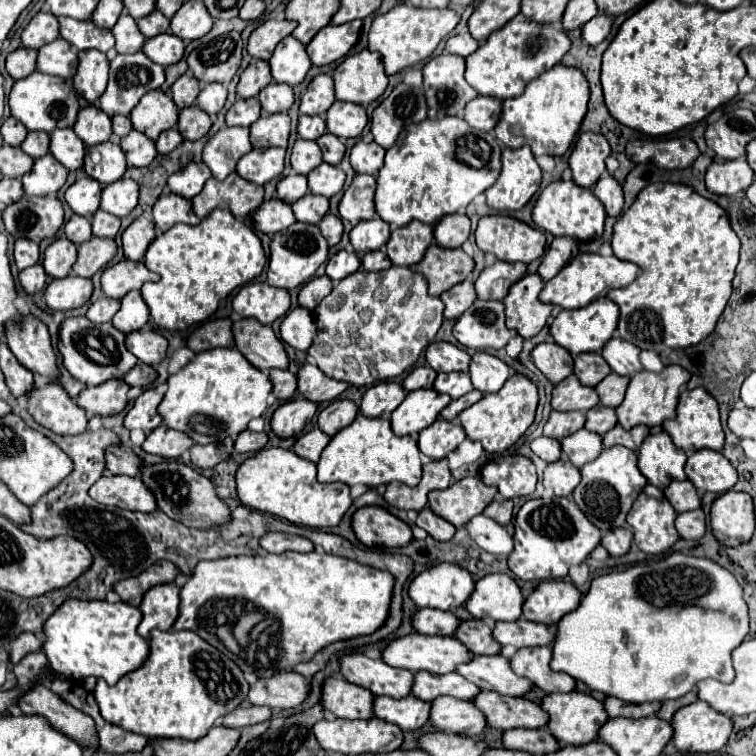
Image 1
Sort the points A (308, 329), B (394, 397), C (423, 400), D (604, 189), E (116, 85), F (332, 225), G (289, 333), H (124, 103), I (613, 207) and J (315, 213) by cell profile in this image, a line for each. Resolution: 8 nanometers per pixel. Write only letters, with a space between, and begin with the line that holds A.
A G
B
C
D I
E H
F
J

